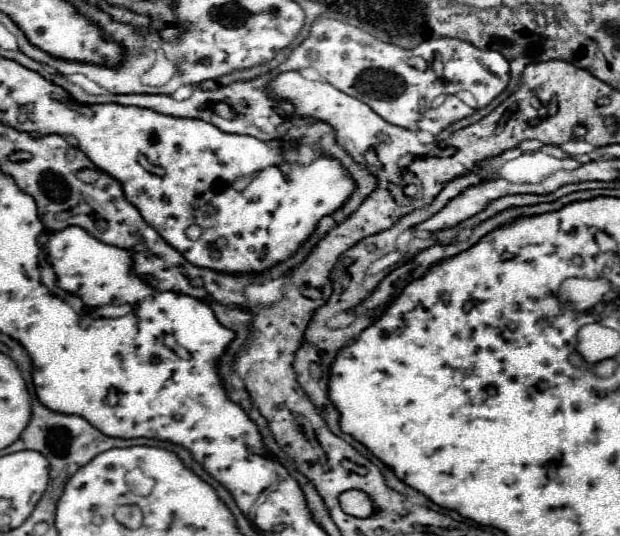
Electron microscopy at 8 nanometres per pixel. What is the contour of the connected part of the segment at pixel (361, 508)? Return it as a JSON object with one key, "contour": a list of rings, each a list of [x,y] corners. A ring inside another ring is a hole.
{"contour":[[[345,491],[339,497],[341,509],[353,517],[369,517],[373,513],[373,503],[363,491]]]}

